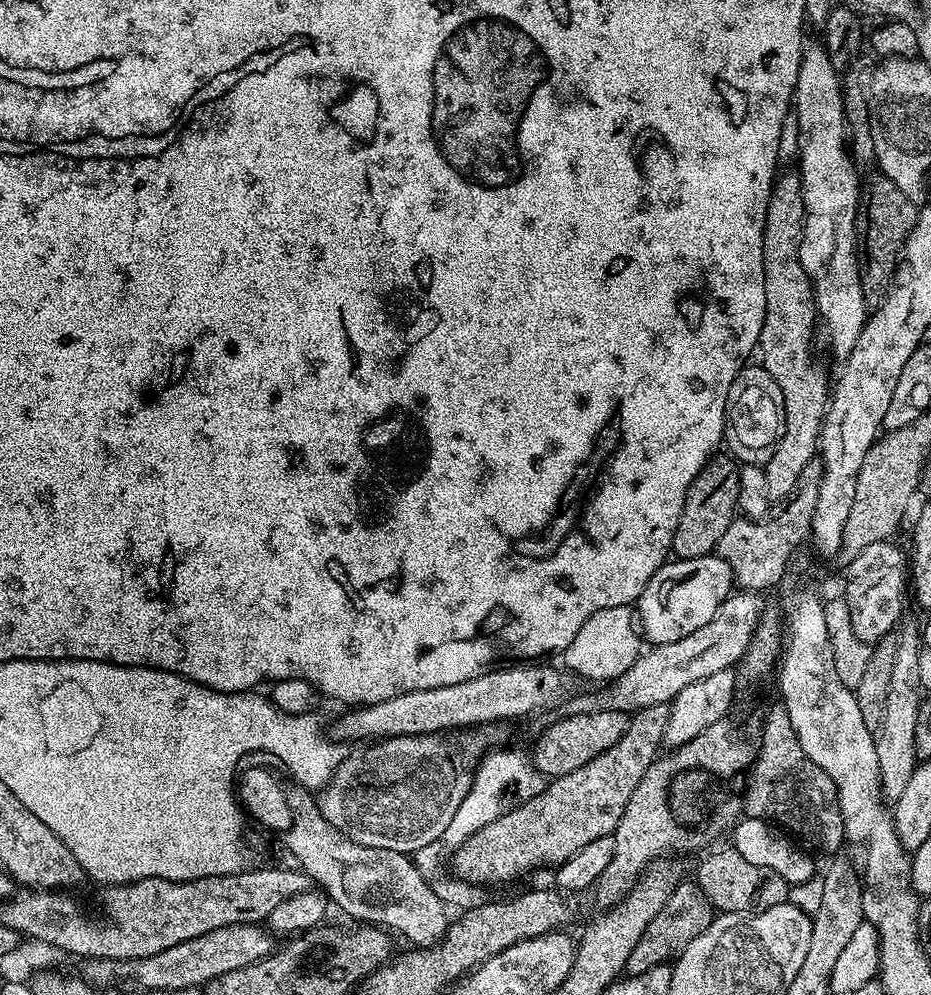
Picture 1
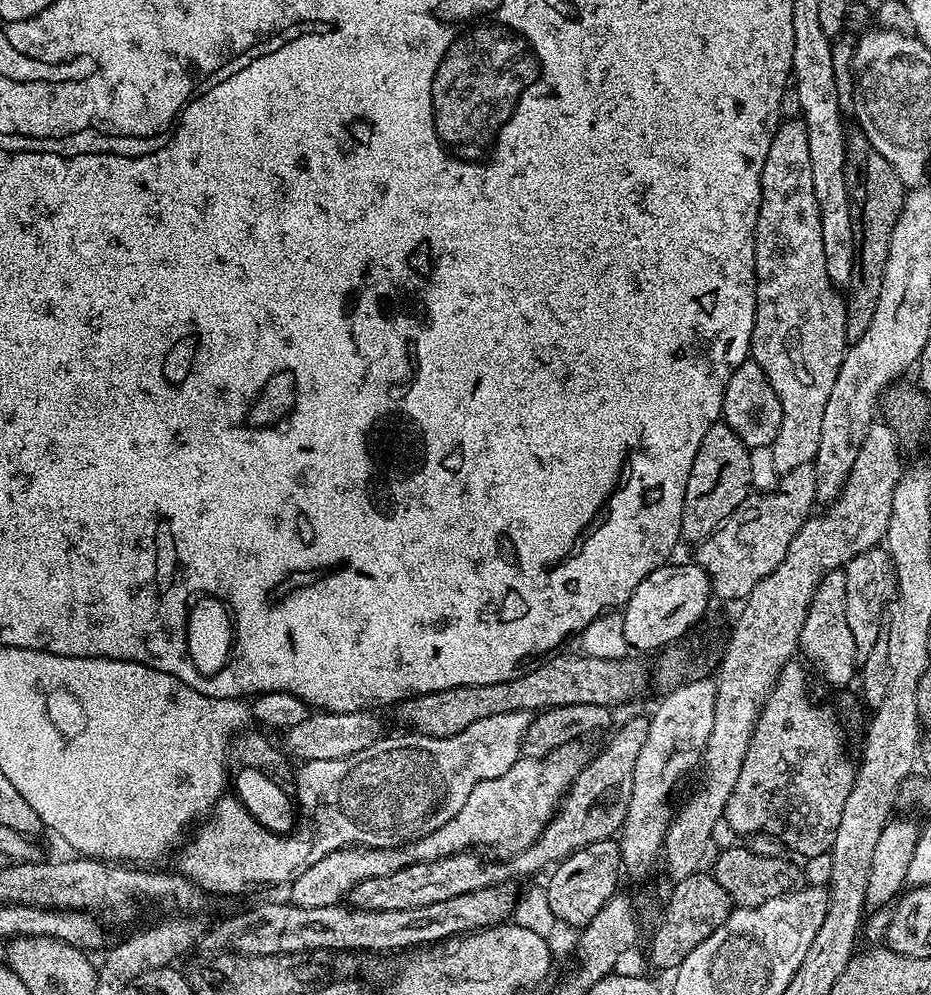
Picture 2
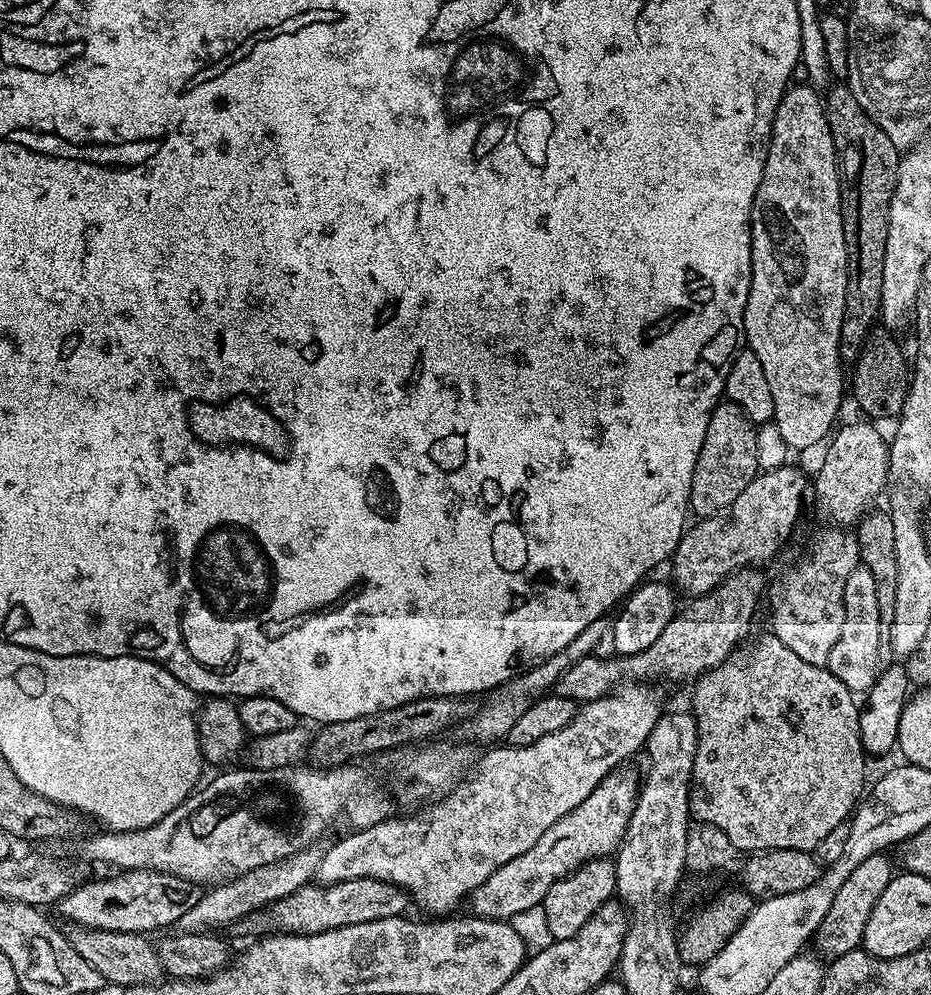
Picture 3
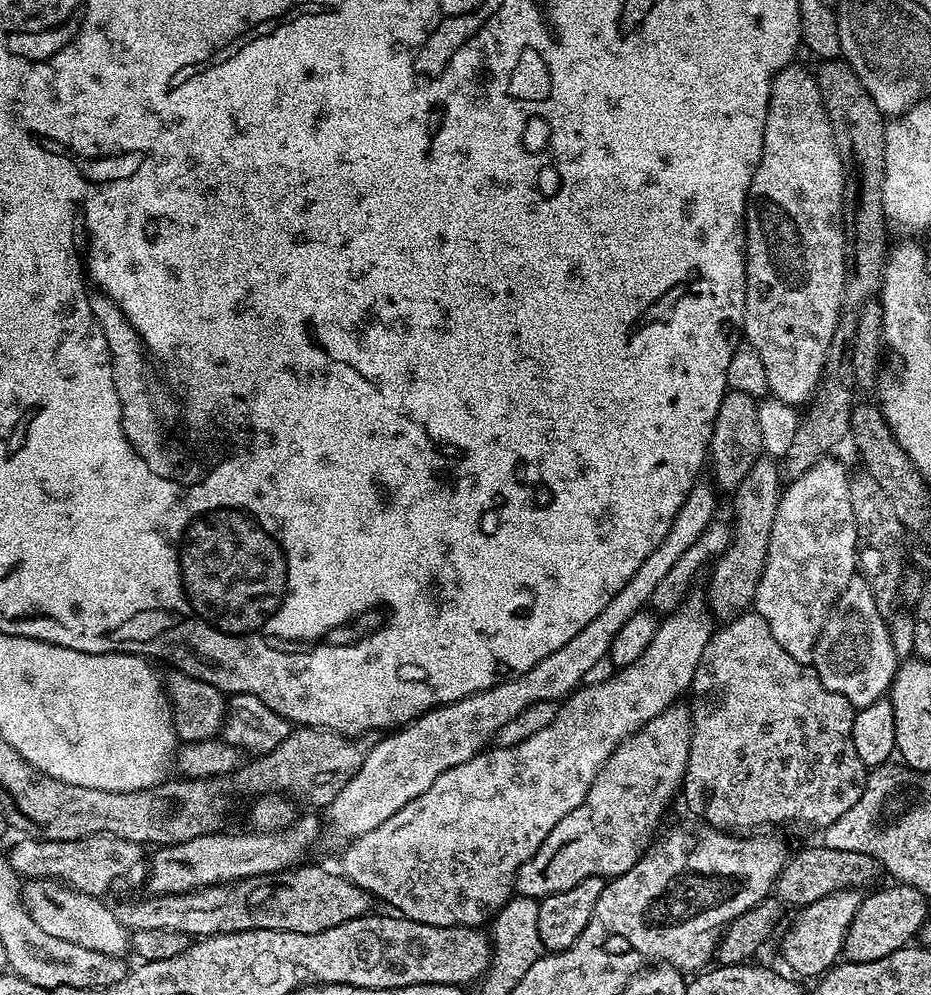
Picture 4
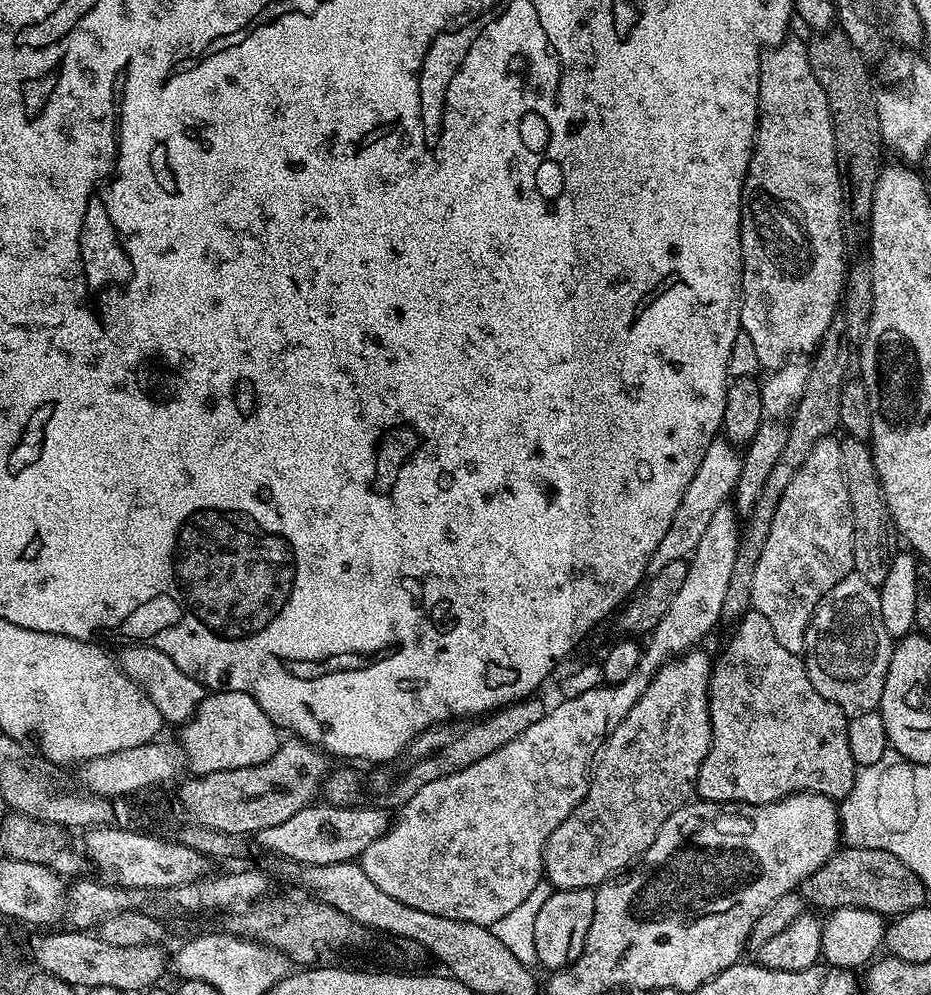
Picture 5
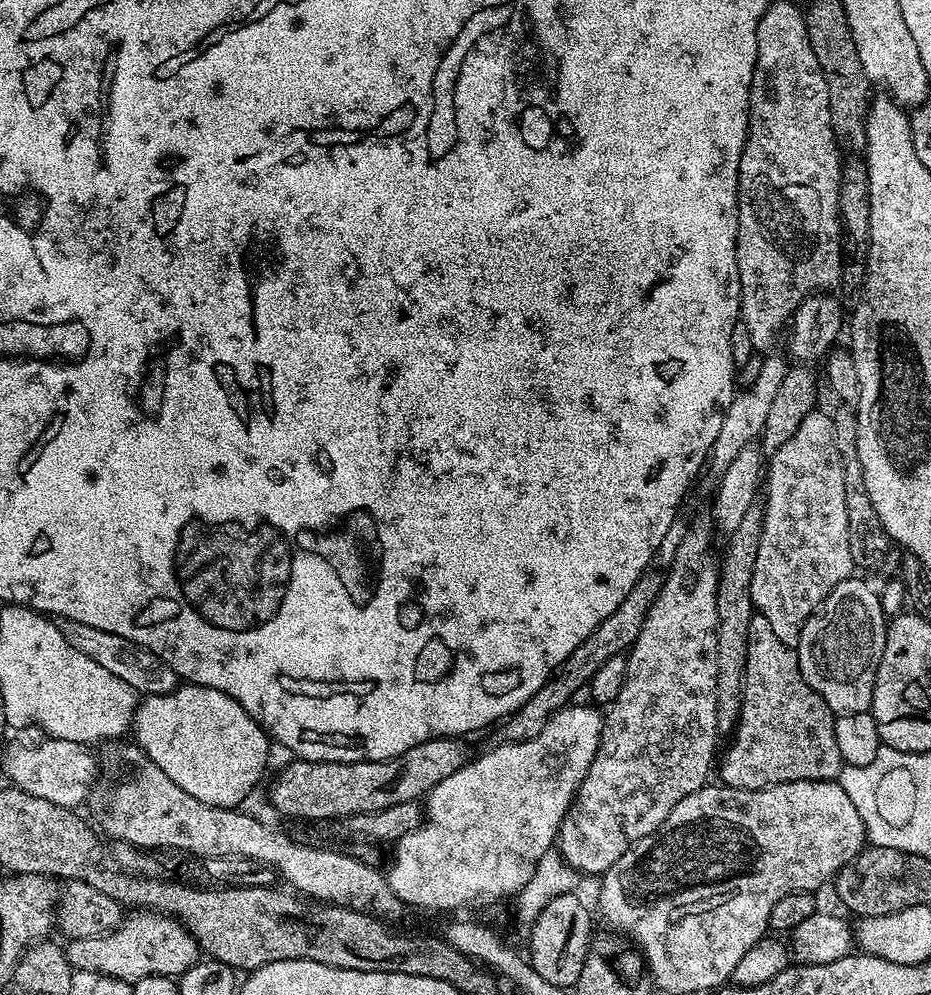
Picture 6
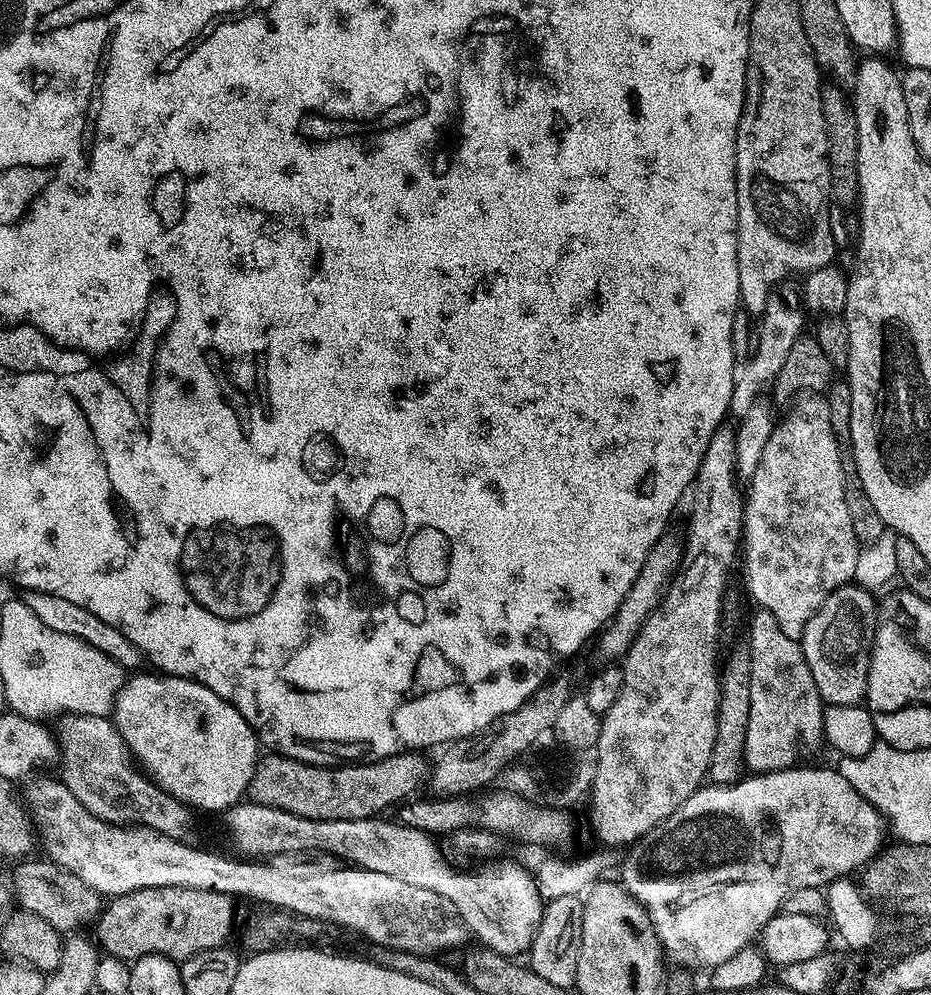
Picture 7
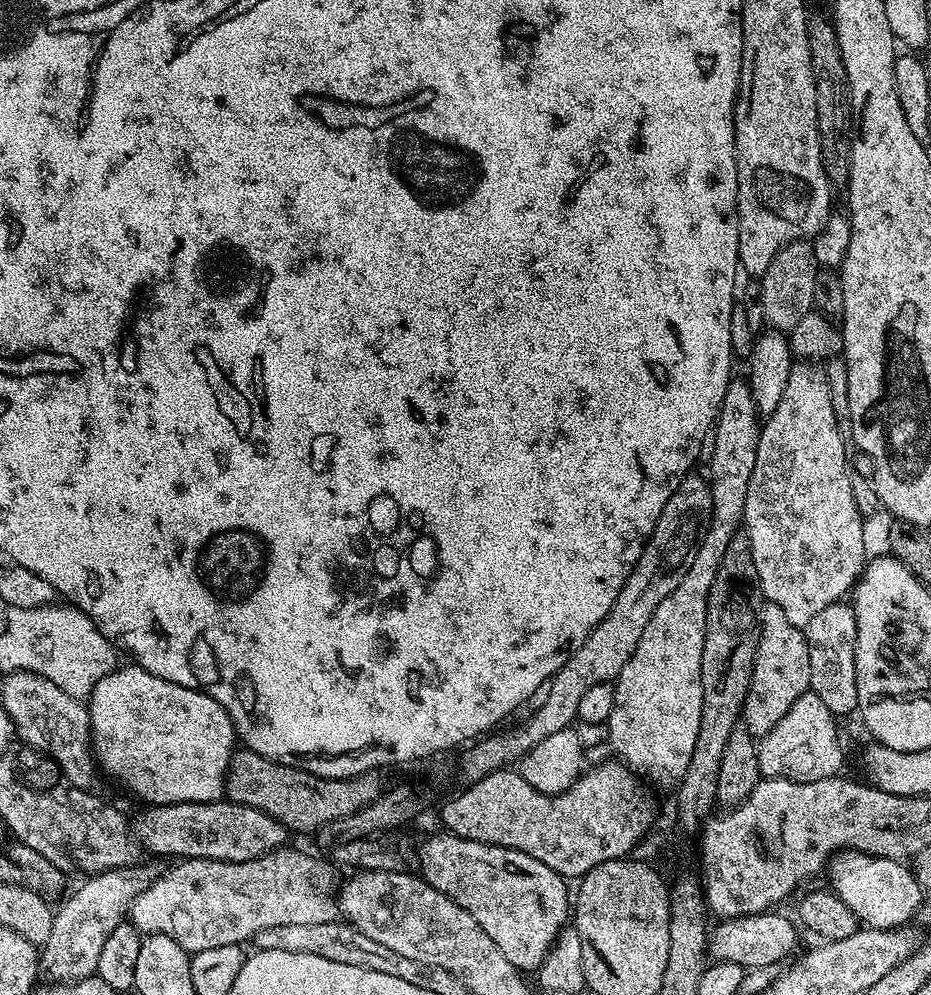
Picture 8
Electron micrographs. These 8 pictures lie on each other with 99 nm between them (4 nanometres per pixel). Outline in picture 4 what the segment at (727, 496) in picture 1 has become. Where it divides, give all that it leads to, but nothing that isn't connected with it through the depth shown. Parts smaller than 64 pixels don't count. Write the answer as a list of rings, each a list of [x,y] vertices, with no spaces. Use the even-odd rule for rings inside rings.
[[[725,391],[714,418],[714,430],[708,443],[708,460],[717,489],[735,490],[738,482],[750,474],[750,466],[762,455],[762,429],[758,427],[757,397],[741,392]]]

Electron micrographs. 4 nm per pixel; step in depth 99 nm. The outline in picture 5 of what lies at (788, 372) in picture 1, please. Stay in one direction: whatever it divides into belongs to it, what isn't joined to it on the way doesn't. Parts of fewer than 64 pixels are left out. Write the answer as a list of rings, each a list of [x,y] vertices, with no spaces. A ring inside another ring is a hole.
[[[785,38],[775,48],[767,49],[760,58],[760,85],[758,86],[758,118],[756,119],[756,145],[752,148],[752,157],[750,158],[750,166],[748,173],[744,179],[744,189],[742,190],[742,210],[740,211],[740,245],[742,246],[742,302],[740,303],[740,326],[742,331],[750,334],[750,339],[754,342],[754,347],[758,353],[758,362],[761,369],[775,370],[781,368],[783,364],[789,363],[793,358],[803,357],[803,352],[807,354],[815,353],[820,347],[820,339],[826,334],[826,330],[830,326],[830,322],[837,316],[838,309],[842,304],[844,295],[844,281],[846,279],[846,263],[844,264],[844,220],[846,221],[846,205],[844,202],[844,184],[840,181],[840,167],[836,161],[836,143],[834,142],[834,126],[832,125],[832,115],[830,114],[830,106],[826,102],[826,90],[822,90],[822,82],[818,82],[818,78],[814,78],[814,70],[810,70],[810,58],[808,57],[808,45],[802,39],[792,40],[793,38]]]

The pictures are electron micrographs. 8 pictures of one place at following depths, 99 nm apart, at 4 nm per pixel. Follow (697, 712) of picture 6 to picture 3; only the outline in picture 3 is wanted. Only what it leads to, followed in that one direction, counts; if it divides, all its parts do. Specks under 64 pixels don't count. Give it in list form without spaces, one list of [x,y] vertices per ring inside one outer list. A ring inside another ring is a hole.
[[[621,766],[611,772],[582,802],[582,806],[574,806],[570,814],[558,818],[526,854],[518,854],[518,858],[510,858],[506,866],[498,866],[482,886],[478,886],[466,897],[466,904],[471,915],[481,916],[487,920],[511,921],[512,916],[521,914],[522,910],[543,905],[544,895],[562,878],[566,878],[578,866],[603,856],[611,857],[617,851],[627,824],[630,822],[635,808],[638,791],[638,776]]]

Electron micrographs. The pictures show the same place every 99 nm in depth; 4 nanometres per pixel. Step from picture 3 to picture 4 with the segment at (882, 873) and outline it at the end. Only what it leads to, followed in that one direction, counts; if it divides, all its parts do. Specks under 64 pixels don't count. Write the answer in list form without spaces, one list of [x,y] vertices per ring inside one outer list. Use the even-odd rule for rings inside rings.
[[[847,888],[830,894],[813,904],[803,905],[792,924],[792,929],[784,936],[784,960],[797,972],[795,975],[819,978],[841,959],[846,942],[846,930],[858,914],[862,896],[857,889]]]

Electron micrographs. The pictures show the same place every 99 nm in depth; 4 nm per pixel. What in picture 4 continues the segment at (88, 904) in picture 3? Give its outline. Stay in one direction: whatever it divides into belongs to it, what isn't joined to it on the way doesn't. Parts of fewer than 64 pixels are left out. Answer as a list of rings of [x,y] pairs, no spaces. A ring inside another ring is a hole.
[[[301,815],[283,832],[271,830],[247,830],[244,833],[217,830],[205,836],[190,838],[181,844],[166,844],[151,853],[150,867],[147,869],[147,891],[154,896],[197,892],[215,884],[233,884],[251,876],[271,876],[279,874],[305,859],[304,855],[316,844],[320,836],[322,820],[316,816]]]

